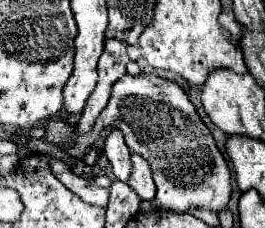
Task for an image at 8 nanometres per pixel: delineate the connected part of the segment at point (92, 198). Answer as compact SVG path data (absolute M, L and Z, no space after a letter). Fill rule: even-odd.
M52 160L52 172L58 176L58 180L68 188L72 190L80 200L88 202L88 204L94 204L94 206L108 206L108 196L110 196L110 190L108 188L100 188L96 186L94 182L88 182L86 178L74 174L70 170L70 166L62 160Z

